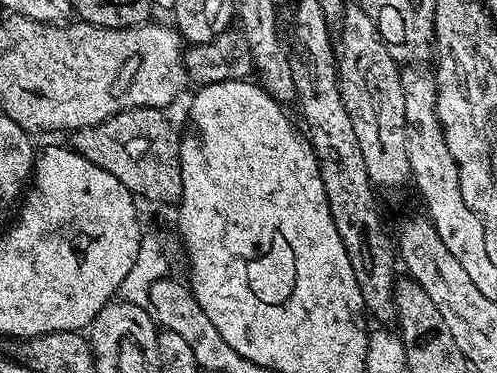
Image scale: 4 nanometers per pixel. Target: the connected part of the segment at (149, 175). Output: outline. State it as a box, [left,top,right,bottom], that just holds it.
[70,109,182,206]

